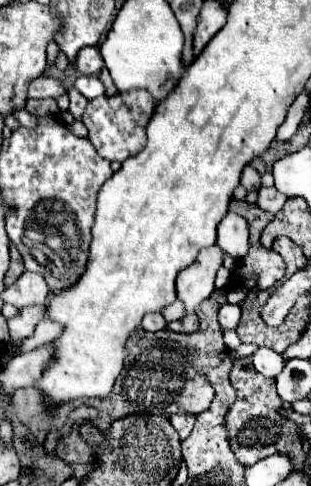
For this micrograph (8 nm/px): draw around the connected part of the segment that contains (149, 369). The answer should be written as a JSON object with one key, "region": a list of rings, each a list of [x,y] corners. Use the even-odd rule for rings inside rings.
{"region":[[[215,290],[209,300],[203,302],[197,312],[201,326],[193,334],[175,334],[171,330],[151,334],[143,328],[131,334],[127,342],[125,366],[113,386],[113,392],[103,400],[89,400],[89,404],[99,410],[99,418],[93,422],[95,428],[107,432],[115,420],[131,414],[159,414],[169,418],[177,412],[193,416],[205,412],[213,402],[215,390],[203,374],[203,368],[219,366],[227,354],[223,332],[217,322],[217,312],[223,302],[227,302],[225,290]]]}

